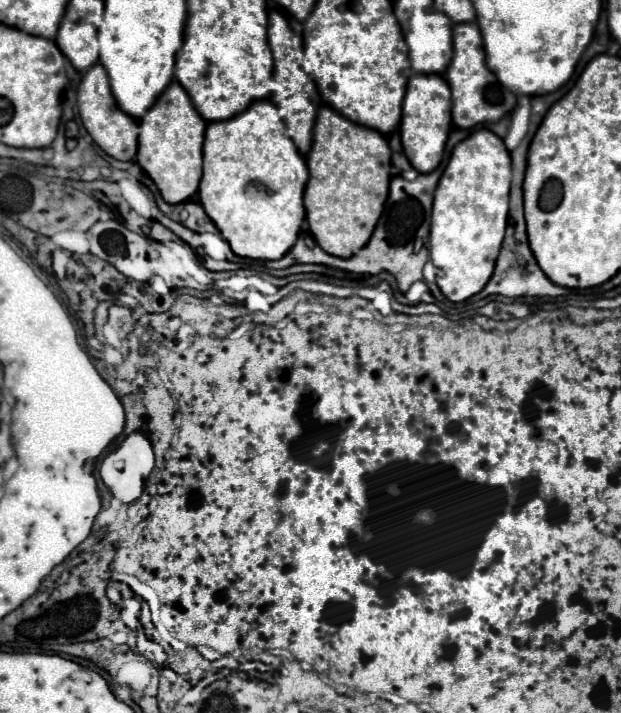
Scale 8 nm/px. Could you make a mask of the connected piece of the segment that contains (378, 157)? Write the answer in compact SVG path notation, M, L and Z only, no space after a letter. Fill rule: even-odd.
M322 105L306 163L310 179L304 191L304 207L316 243L336 257L356 255L368 243L388 197L390 147L386 137Z

